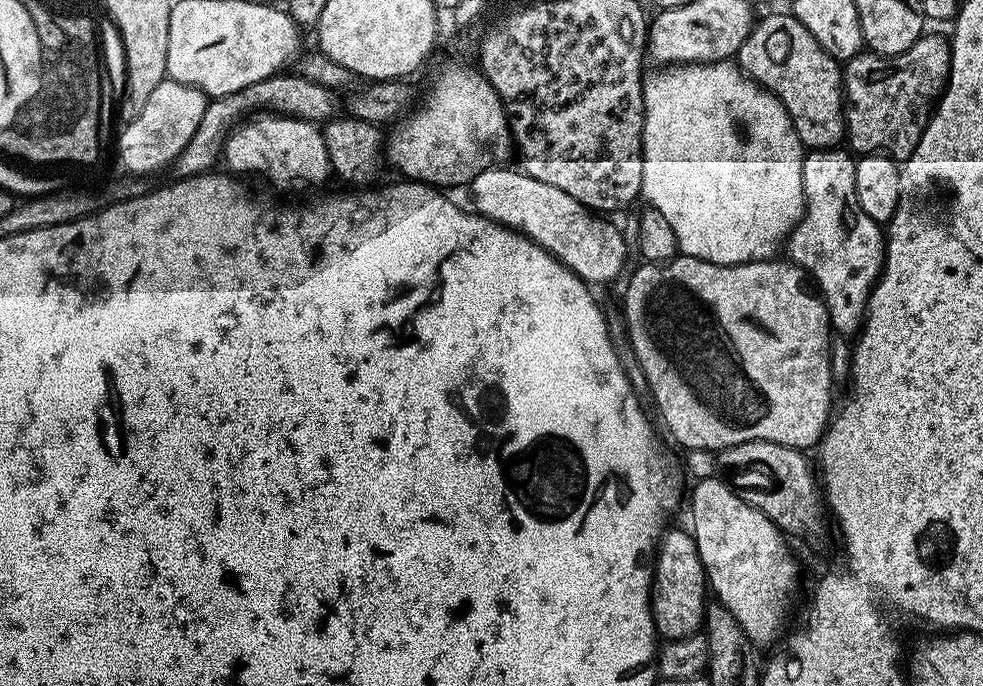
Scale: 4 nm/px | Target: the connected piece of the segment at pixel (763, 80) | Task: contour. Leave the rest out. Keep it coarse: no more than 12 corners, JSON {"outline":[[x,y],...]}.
{"outline":[[789,13],[739,67],[786,106],[808,150],[846,136],[844,74]]}

